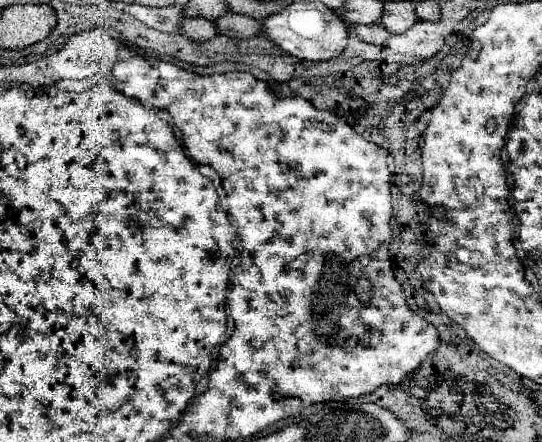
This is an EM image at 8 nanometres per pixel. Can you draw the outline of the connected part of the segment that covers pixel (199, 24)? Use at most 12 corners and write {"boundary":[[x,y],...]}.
{"boundary":[[185,18],[181,34],[193,40],[217,36],[215,24],[205,18]]}

